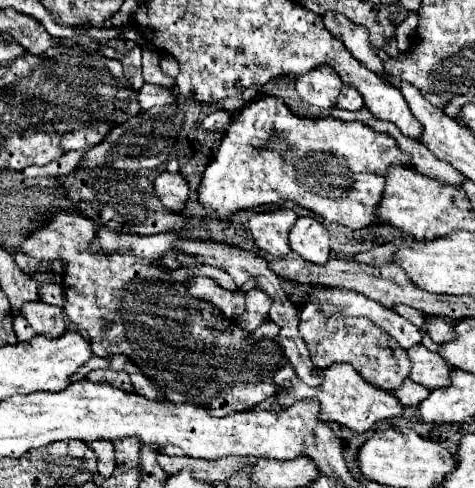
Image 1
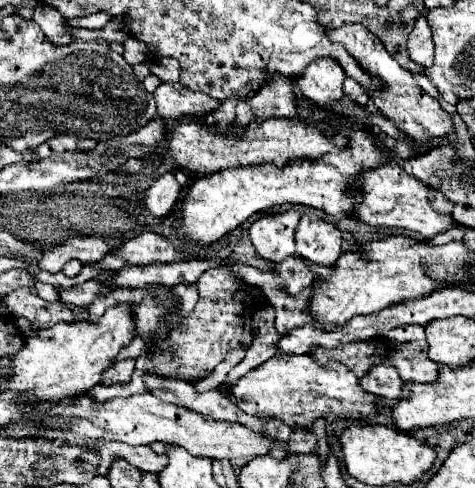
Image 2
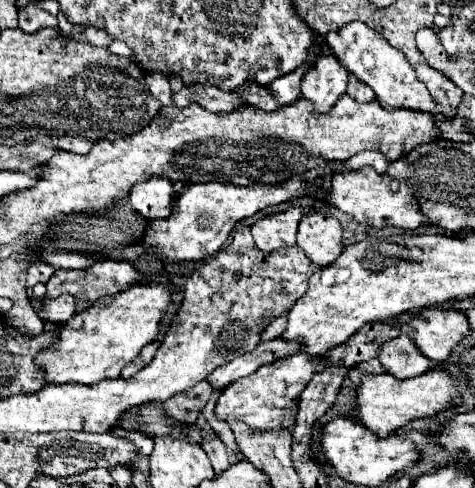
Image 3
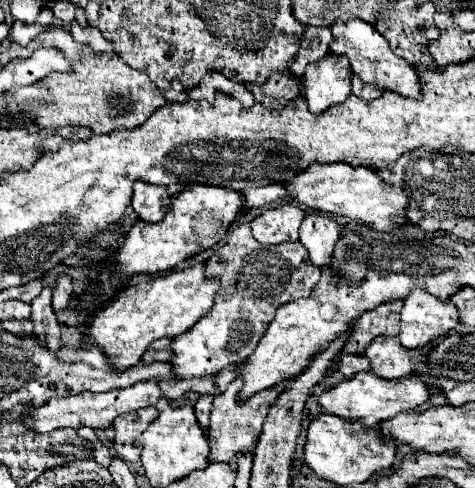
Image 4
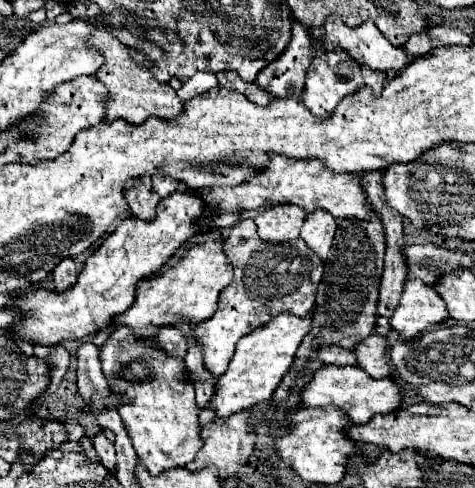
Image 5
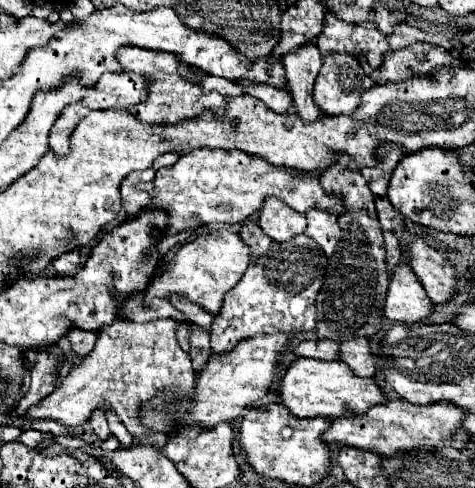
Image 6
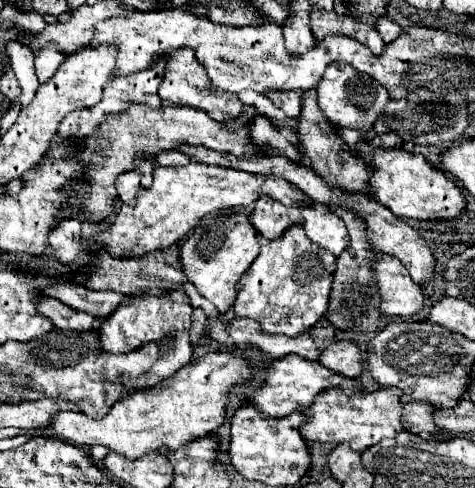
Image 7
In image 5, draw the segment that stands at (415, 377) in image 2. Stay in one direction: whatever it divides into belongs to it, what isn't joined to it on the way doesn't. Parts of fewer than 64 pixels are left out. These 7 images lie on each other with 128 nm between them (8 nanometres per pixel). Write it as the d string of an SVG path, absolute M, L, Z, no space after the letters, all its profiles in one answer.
M372 334L364 338L354 348L354 354L362 370L368 372L372 378L388 378L392 374L392 362L388 358L388 344L384 336Z

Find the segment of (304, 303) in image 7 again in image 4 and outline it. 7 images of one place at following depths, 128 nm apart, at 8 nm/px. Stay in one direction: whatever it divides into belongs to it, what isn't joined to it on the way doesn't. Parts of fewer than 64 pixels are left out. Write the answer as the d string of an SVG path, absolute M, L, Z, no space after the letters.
M238 224L226 244L218 246L206 260L204 276L208 276L208 280L220 280L220 292L208 316L172 340L170 350L174 356L170 358L170 366L176 380L216 374L224 366L244 360L244 356L256 348L280 304L310 296L314 284L320 280L320 268L308 260L308 252L300 242L264 248L254 240L250 224Z

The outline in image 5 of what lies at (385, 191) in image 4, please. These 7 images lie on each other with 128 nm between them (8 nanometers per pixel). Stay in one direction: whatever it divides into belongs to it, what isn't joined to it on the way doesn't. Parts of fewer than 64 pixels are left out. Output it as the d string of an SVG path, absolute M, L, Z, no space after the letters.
M270 156L270 168L254 174L248 184L240 186L220 186L220 188L204 188L196 190L208 204L208 208L216 214L238 212L238 210L254 210L264 204L296 204L304 212L314 212L318 208L330 212L334 218L360 218L368 220L372 212L366 190L362 188L364 174L348 174L348 172L332 172L324 162L316 158L296 160L286 156Z

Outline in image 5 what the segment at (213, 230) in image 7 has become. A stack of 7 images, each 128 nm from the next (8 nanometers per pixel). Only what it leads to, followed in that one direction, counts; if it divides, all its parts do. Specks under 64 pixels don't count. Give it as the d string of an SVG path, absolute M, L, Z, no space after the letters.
M210 240L206 244L192 246L186 252L186 256L166 274L140 280L140 284L136 284L136 300L132 308L116 316L116 322L112 320L112 326L114 328L128 326L132 328L132 332L136 332L136 336L148 338L148 336L156 336L158 330L164 326L176 326L180 322L200 324L202 320L208 320L212 312L216 312L218 294L226 284L232 282L232 278L234 278L234 268L226 258L220 240L216 242Z

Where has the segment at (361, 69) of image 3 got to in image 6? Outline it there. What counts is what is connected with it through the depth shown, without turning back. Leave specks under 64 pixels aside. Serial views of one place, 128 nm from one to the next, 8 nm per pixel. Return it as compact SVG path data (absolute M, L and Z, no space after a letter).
M326 12L324 30L316 40L316 46L322 54L348 52L372 58L372 68L380 68L390 52L388 38L374 24L346 24L332 12Z

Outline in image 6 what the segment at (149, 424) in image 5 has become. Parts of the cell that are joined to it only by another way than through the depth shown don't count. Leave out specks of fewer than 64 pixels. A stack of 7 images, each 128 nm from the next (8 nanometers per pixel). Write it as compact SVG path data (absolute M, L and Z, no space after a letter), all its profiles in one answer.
M116 318L112 324L100 328L94 350L80 360L78 368L70 370L68 378L62 380L56 392L28 410L28 424L52 418L70 428L86 422L92 410L108 404L108 408L118 414L138 444L148 444L162 452L170 434L164 436L162 432L148 432L148 428L140 424L140 404L148 404L148 400L152 400L152 396L164 388L172 388L174 392L180 392L180 396L192 398L194 370L190 356L176 342L176 328L178 324L174 320L138 324L122 318Z

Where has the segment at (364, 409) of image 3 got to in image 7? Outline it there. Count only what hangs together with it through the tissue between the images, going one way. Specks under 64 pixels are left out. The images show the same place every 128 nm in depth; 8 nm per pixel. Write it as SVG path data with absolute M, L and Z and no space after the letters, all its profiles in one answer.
M288 354L284 358L274 360L272 368L266 370L266 382L260 390L256 390L256 394L250 398L250 402L264 414L264 416L272 416L272 418L284 418L292 412L298 412L302 408L312 406L316 394L330 390L330 388L340 388L344 390L348 396L356 396L356 394L364 394L364 388L356 384L356 380L340 376L328 368L324 368L320 362L316 360L306 360L300 358L296 354Z

